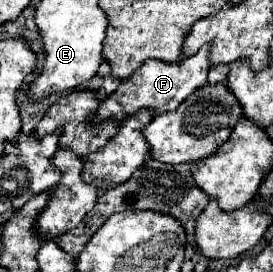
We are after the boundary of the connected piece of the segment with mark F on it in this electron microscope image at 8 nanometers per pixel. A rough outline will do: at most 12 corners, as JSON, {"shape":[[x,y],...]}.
{"shape":[[209,46],[181,64],[147,60],[93,124],[175,110],[207,82]]}

